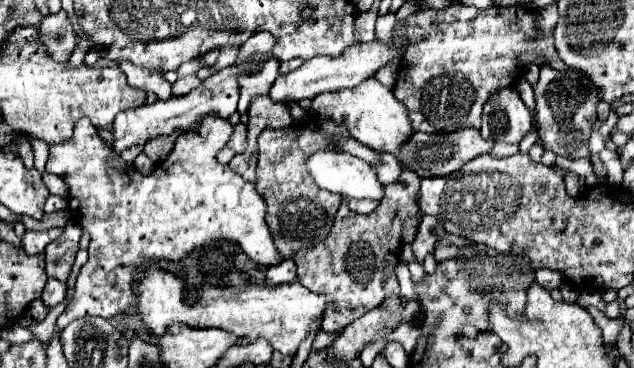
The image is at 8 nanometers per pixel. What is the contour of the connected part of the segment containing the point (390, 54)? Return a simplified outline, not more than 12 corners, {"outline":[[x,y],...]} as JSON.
{"outline":[[404,20],[390,44],[318,56],[276,78],[270,98],[298,102],[372,78],[410,46]]}

